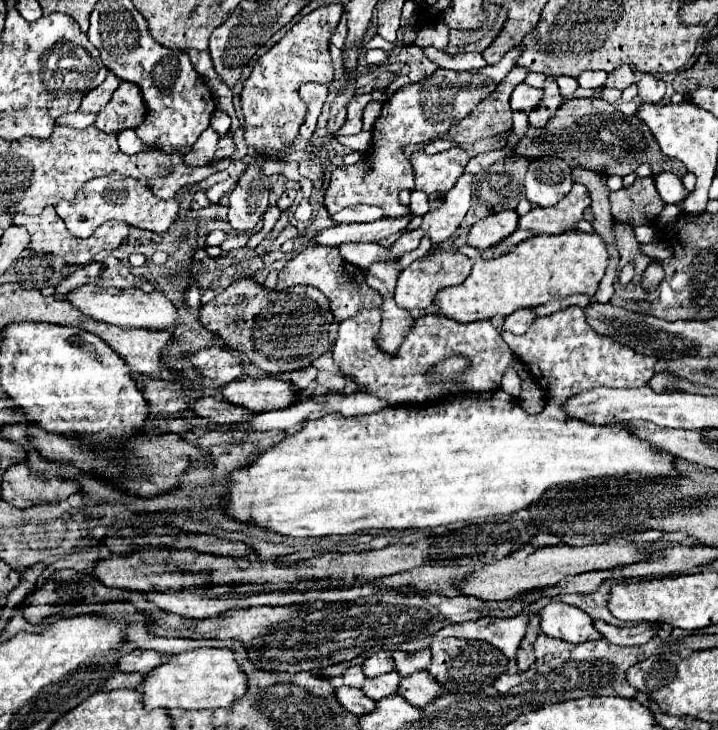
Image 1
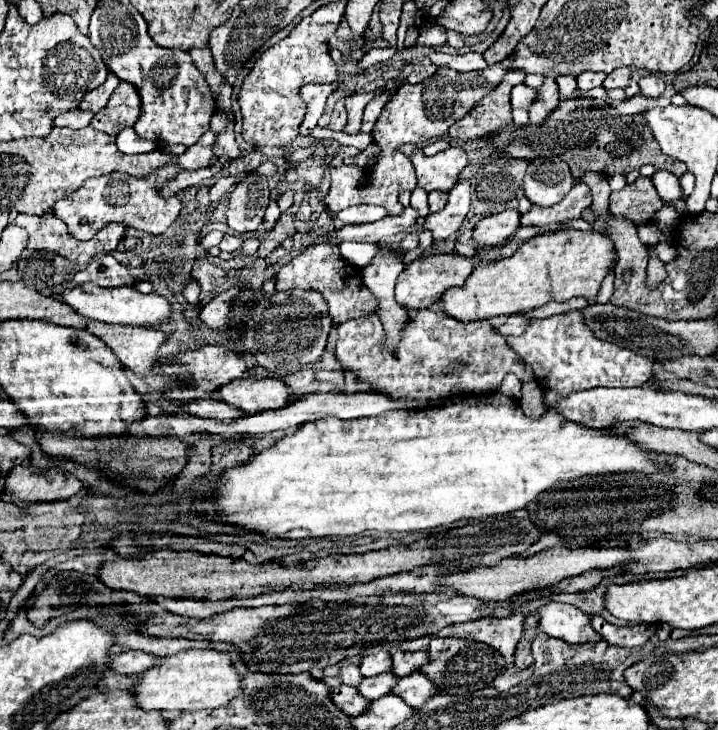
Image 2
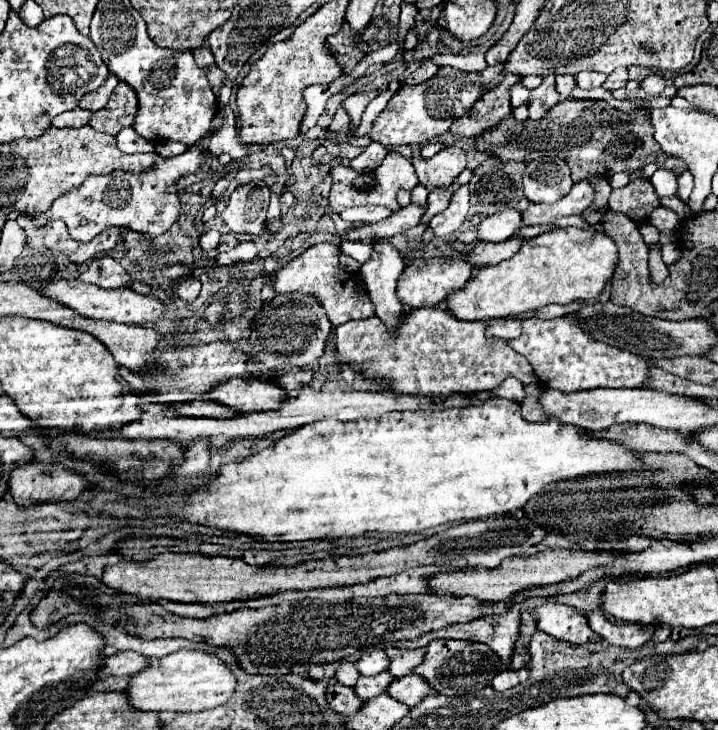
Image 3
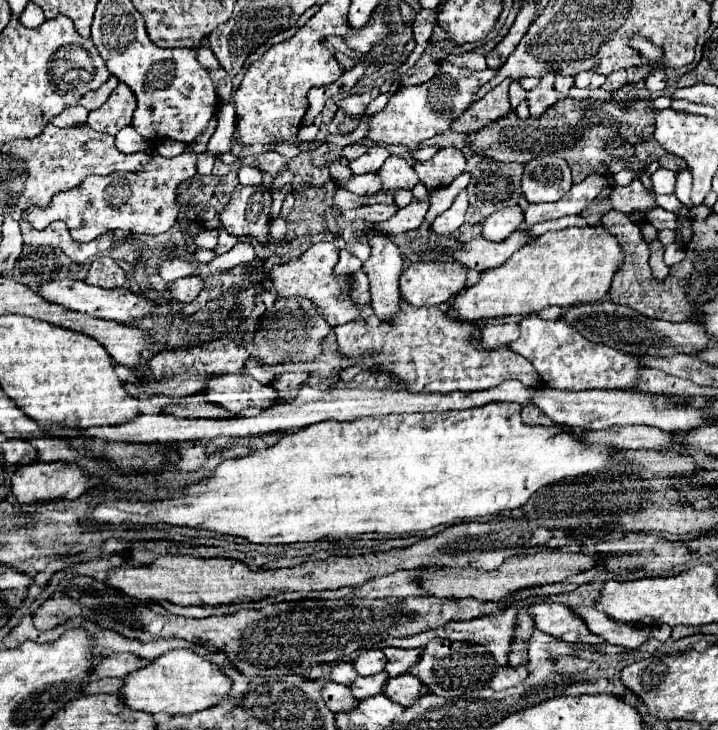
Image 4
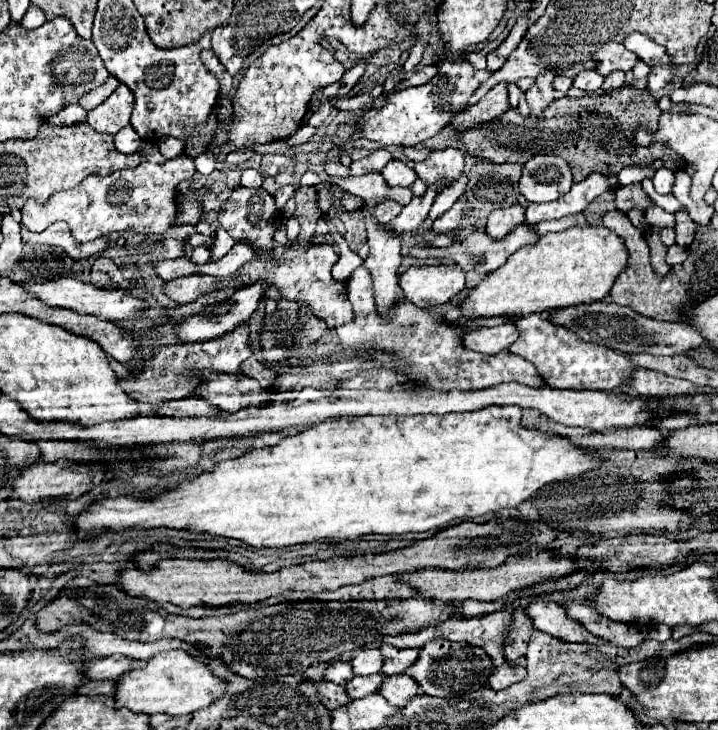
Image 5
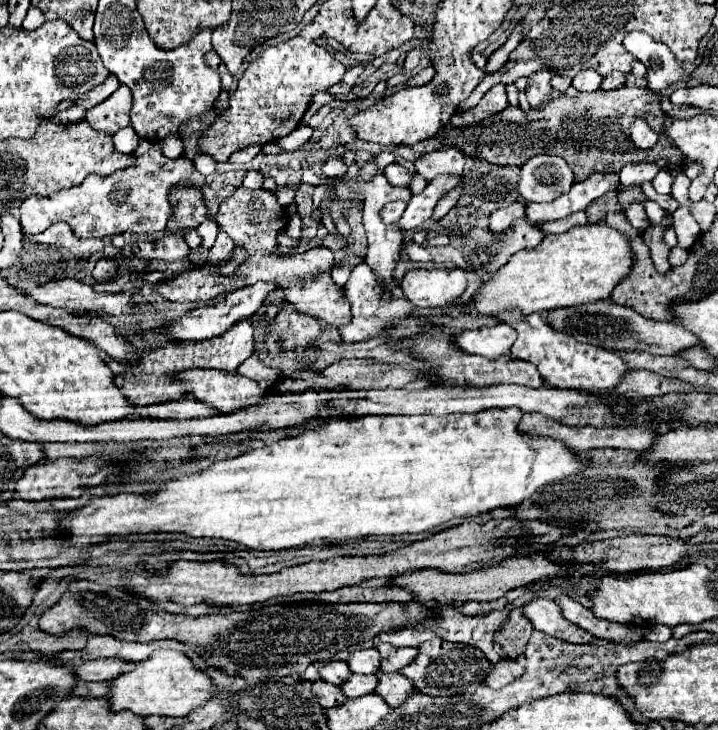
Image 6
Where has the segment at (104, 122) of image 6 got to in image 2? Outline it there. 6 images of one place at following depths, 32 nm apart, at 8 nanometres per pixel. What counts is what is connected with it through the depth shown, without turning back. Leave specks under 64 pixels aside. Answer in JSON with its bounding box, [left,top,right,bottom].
[92,82,140,136]

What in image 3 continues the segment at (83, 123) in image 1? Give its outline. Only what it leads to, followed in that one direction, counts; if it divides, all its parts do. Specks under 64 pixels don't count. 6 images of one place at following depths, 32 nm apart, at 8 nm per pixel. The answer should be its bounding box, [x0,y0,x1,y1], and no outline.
[52,108,90,128]

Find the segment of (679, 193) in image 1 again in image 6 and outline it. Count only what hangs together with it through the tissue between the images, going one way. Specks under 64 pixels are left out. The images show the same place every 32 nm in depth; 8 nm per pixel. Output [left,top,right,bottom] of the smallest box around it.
[652,170,672,194]

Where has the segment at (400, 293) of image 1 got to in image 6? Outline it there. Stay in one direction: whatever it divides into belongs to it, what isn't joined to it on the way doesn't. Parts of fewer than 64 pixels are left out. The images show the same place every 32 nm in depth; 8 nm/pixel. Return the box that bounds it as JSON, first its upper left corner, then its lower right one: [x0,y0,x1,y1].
[402,270,466,308]

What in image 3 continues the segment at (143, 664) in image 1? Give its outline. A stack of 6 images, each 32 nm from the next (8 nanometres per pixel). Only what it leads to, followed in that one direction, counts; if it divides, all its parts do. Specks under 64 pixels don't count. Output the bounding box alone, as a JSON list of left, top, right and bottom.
[100,652,150,676]

